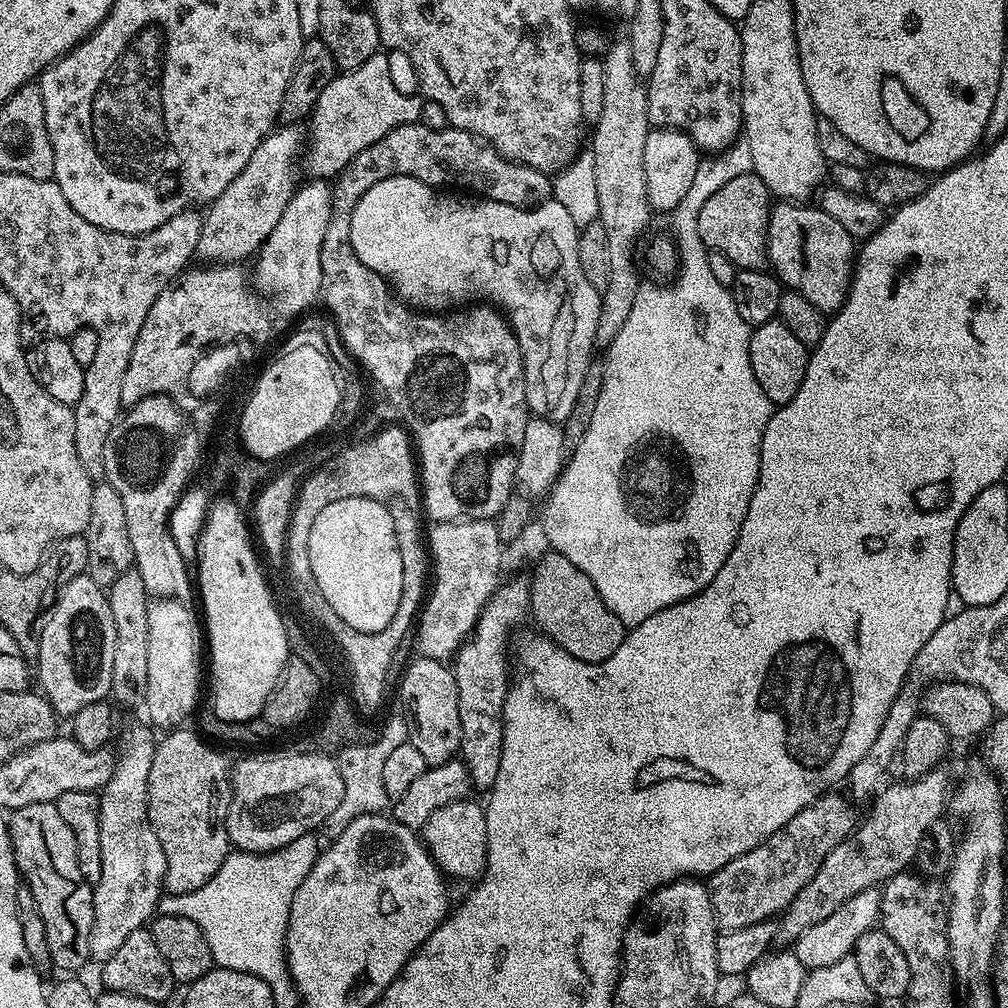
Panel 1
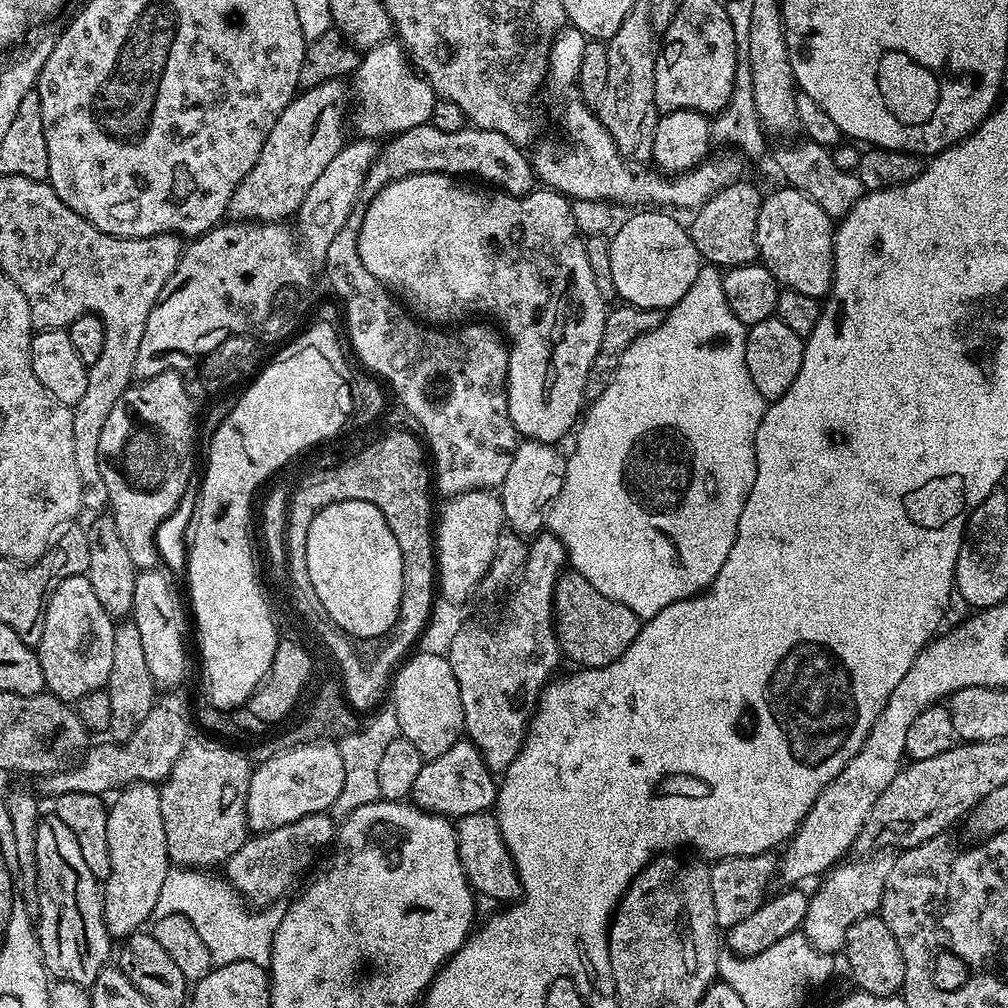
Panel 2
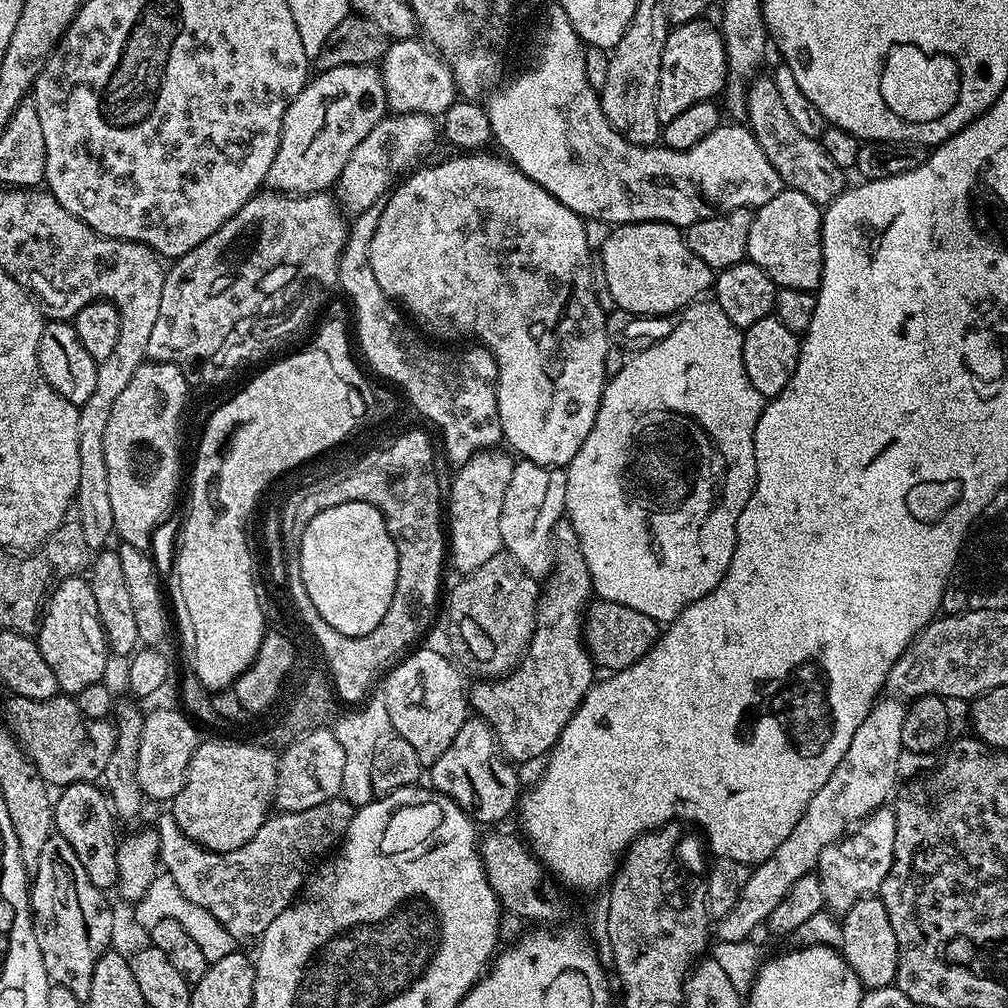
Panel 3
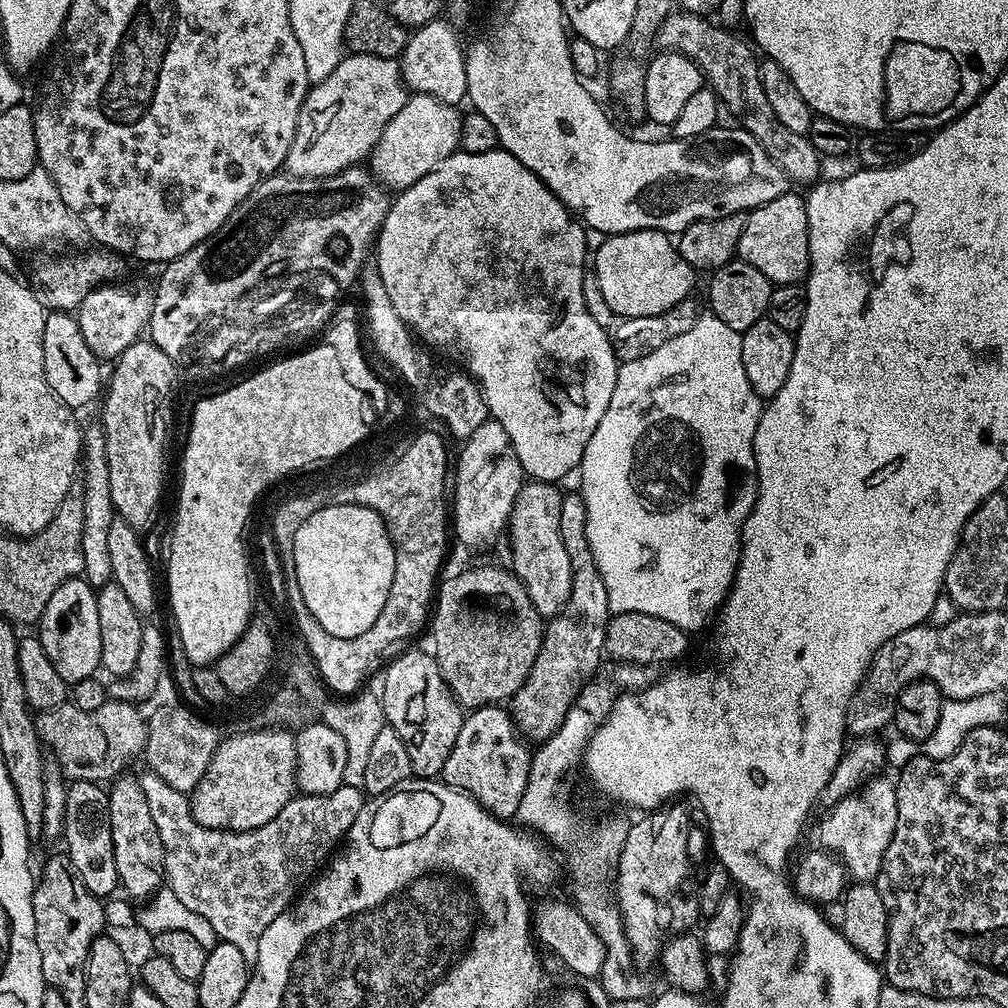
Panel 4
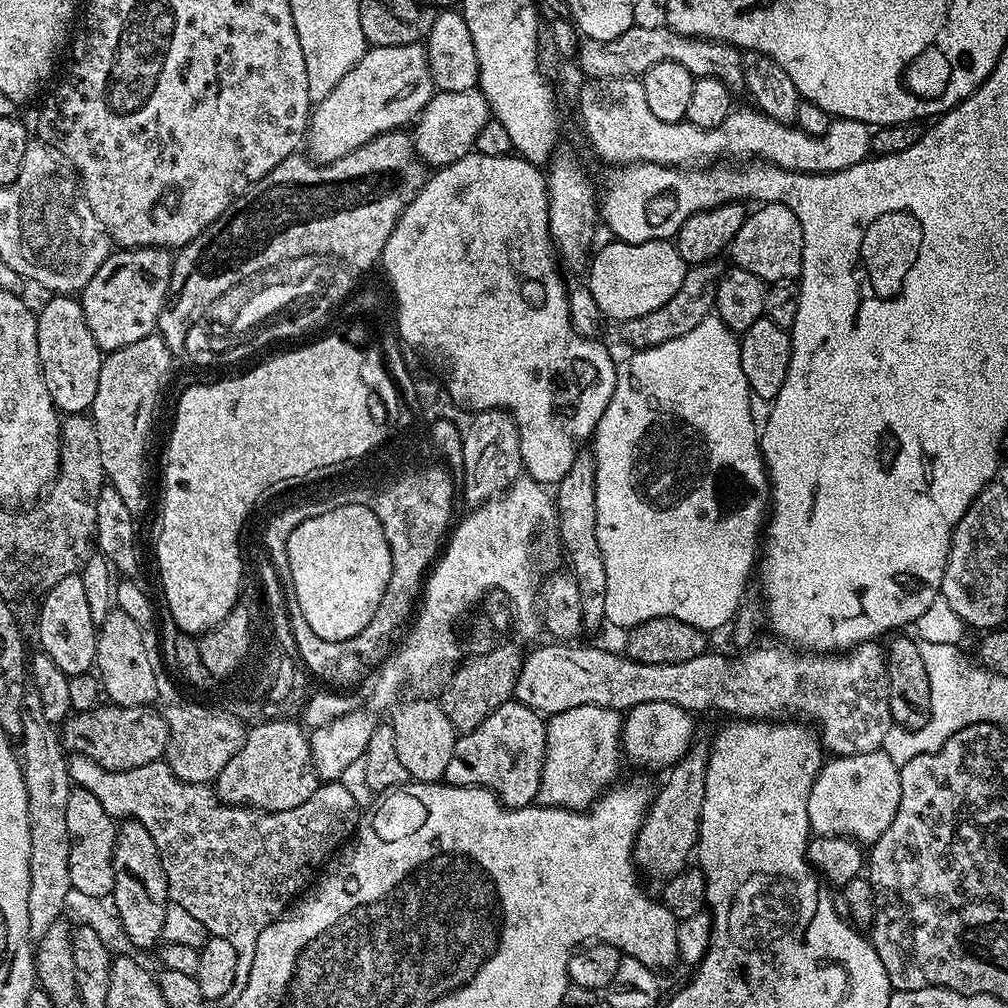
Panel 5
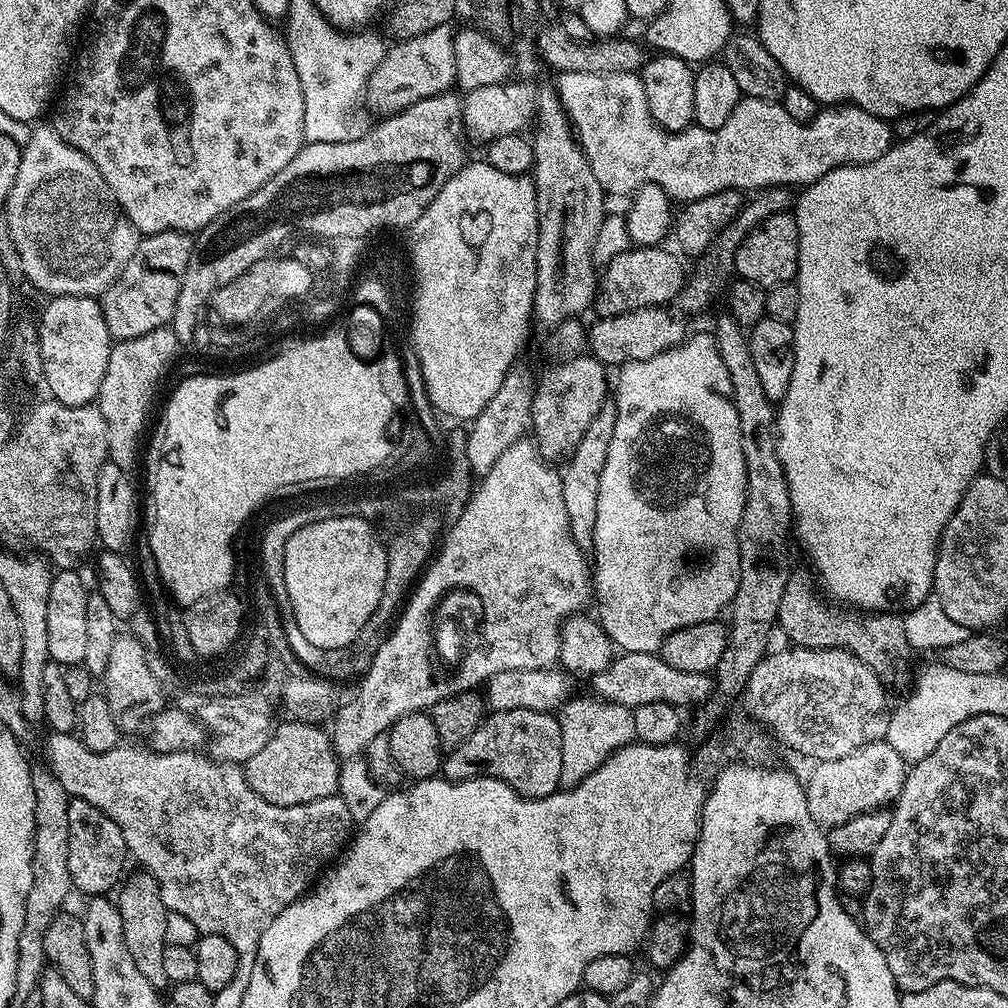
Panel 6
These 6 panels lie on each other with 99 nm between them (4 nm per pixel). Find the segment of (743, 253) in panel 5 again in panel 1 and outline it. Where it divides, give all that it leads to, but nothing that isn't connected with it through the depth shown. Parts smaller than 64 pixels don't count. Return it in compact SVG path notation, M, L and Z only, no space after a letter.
M776 202L768 217L768 262L771 271L785 289L802 294L826 314L837 312L844 304L852 285L852 273L858 255L857 241L846 234L846 226L838 218L830 218L818 206L801 206L796 202Z

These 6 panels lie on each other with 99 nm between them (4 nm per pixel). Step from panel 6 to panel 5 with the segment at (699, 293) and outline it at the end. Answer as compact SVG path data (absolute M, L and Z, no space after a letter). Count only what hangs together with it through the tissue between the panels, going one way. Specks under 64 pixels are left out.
M720 262L693 264L687 269L681 288L660 309L646 314L644 317L627 320L622 324L624 336L633 345L633 349L653 348L656 344L666 342L670 338L678 338L682 334L690 334L698 322L709 319L713 315L718 298L718 282L724 277L725 265Z

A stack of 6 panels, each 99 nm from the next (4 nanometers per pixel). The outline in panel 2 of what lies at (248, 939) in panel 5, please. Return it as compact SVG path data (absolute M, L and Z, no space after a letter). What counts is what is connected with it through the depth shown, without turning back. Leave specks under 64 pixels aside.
M319 812L269 832L249 835L226 862L226 879L249 905L275 904L281 899L280 895L315 862L316 855L333 843L337 831L337 821L328 812Z

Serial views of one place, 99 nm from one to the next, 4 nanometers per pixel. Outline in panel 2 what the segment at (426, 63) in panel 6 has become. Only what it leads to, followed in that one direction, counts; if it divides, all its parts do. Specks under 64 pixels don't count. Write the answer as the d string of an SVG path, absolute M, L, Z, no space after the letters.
M343 79L322 82L313 88L303 89L282 110L278 122L274 122L274 130L266 138L266 146L262 146L262 154L258 154L258 162L242 178L238 190L228 203L227 215L236 222L284 222L295 217L299 212L306 194L310 194L310 186L318 182L322 170L334 162L334 158L344 149L346 137L344 137L344 107L349 107L350 92L344 89Z

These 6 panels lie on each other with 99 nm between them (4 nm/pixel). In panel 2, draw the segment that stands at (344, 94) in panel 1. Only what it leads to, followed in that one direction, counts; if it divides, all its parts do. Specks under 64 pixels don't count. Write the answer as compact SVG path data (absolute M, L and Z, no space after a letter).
M395 39L382 42L363 53L354 73L355 80L356 128L361 137L388 138L397 132L405 132L431 121L438 99L436 91L428 85L423 75L414 71L404 45Z

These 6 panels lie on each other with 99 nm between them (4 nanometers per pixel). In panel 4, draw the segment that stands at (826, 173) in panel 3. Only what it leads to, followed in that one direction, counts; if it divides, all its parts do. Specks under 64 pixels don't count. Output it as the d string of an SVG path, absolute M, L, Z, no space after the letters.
M674 10L656 31L655 47L665 52L677 52L695 60L704 74L705 81L716 93L717 100L727 111L729 108L740 119L737 120L739 127L745 128L760 143L768 157L788 175L789 181L796 183L797 180L798 183L804 184L803 186L817 183L822 176L820 151L808 141L807 136L794 134L794 130L778 122L778 114L774 114L770 101L766 98L766 90L762 90L760 60L753 45L747 39L739 40L732 33L735 31L716 22L711 24L708 20L711 19L704 14Z

